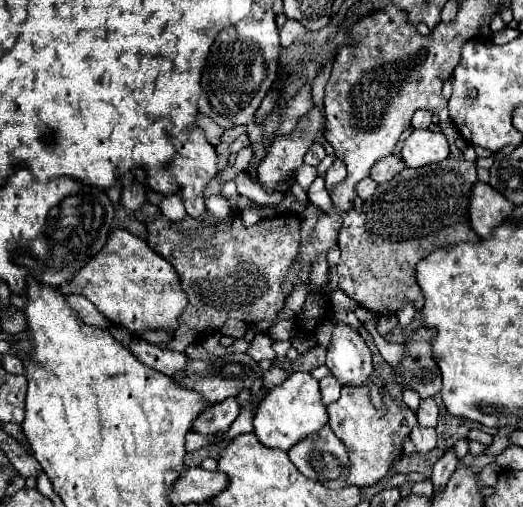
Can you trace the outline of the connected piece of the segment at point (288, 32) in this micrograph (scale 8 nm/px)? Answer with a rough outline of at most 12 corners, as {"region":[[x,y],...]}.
{"region":[[287,19],[281,27],[281,47],[307,33],[299,21]]}

